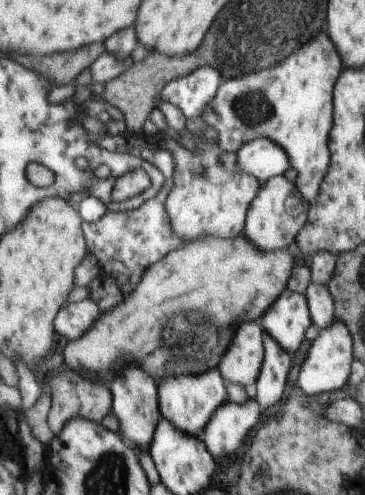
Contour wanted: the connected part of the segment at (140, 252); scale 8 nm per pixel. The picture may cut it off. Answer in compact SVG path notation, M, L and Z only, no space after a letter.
M127 133L117 134L116 136L109 134L109 137L105 135L99 147L105 147L112 152L135 153L140 157L141 153L151 153L151 159L148 159L148 161L157 165L166 177L161 193L157 197L149 199L147 203L140 205L136 210L108 211L97 222L84 222L88 252L101 261L101 264L99 264L100 272L103 275L113 275L113 279L117 279L121 291L125 291L128 296L139 287L139 283L141 283L141 279L144 278L145 271L149 267L161 261L172 251L183 247L186 243L185 239L181 239L173 231L172 220L169 219L168 213L168 199L174 184L176 157L168 148L153 145L153 147L145 149L145 139L143 137L129 139Z

